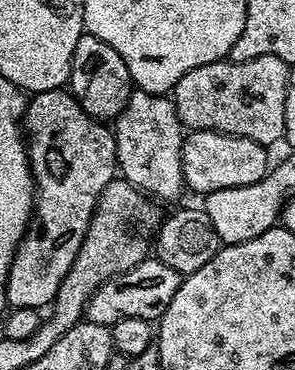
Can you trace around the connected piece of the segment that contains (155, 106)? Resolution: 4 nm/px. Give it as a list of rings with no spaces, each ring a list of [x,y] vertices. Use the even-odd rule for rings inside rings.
[[[133,90],[122,113],[114,121],[116,165],[119,174],[153,200],[176,199],[185,190],[180,150],[185,128],[176,112],[175,102],[168,95]]]

